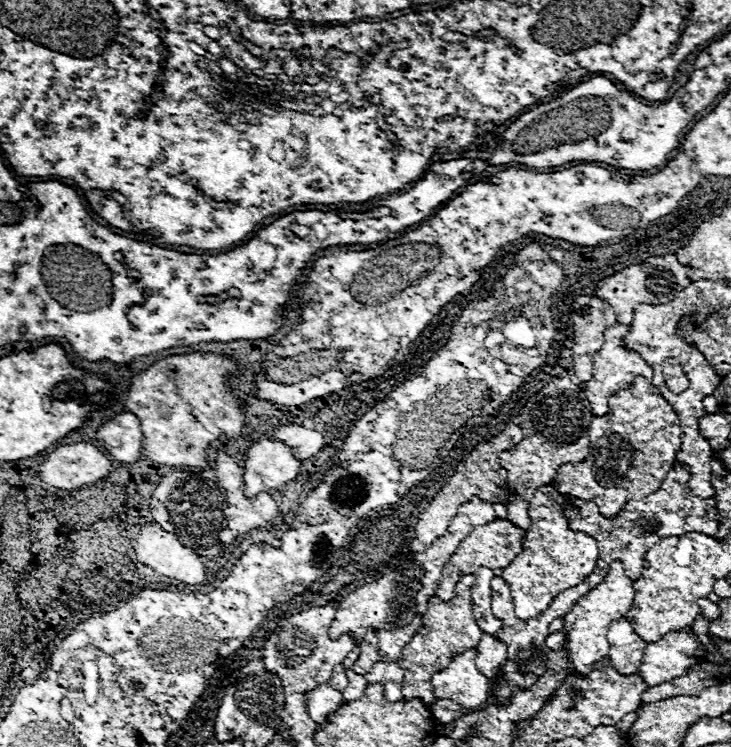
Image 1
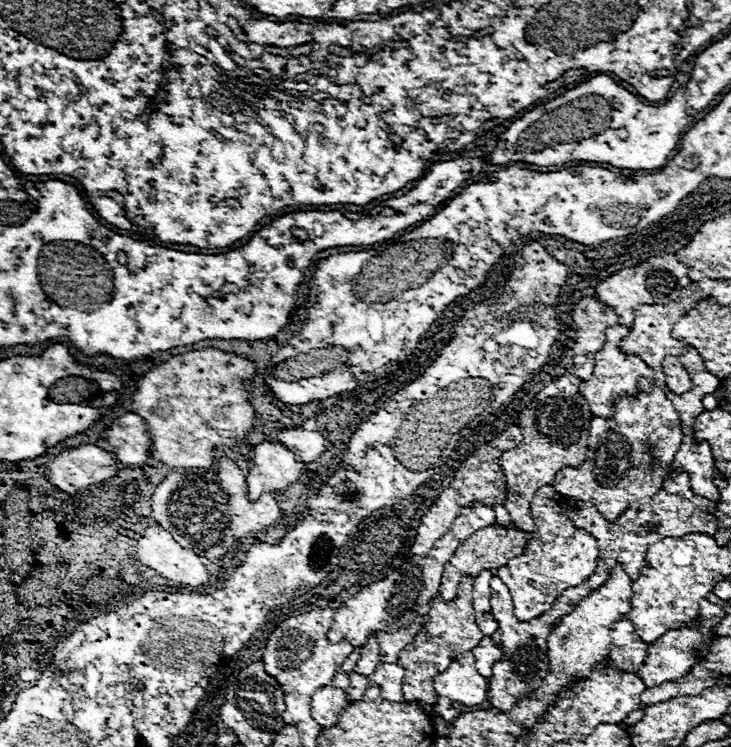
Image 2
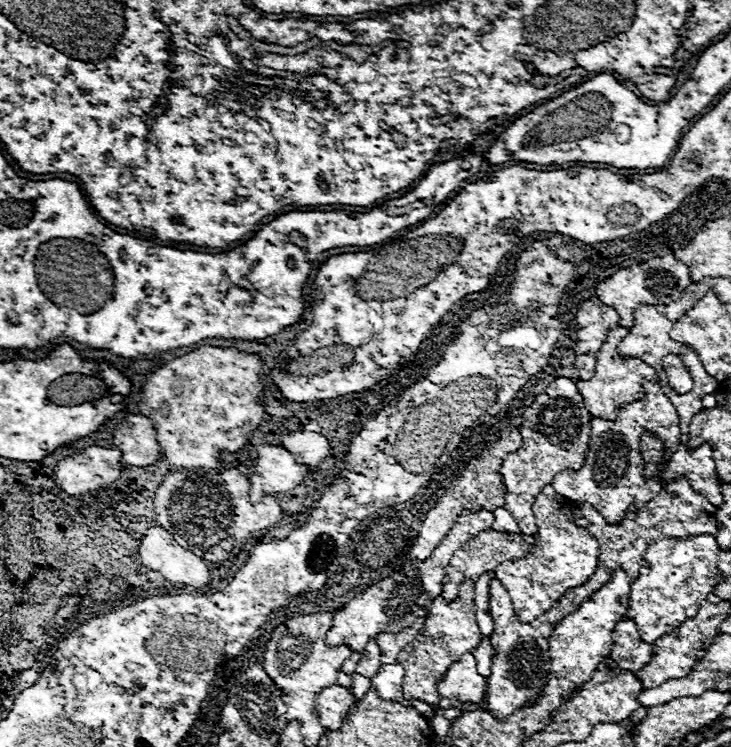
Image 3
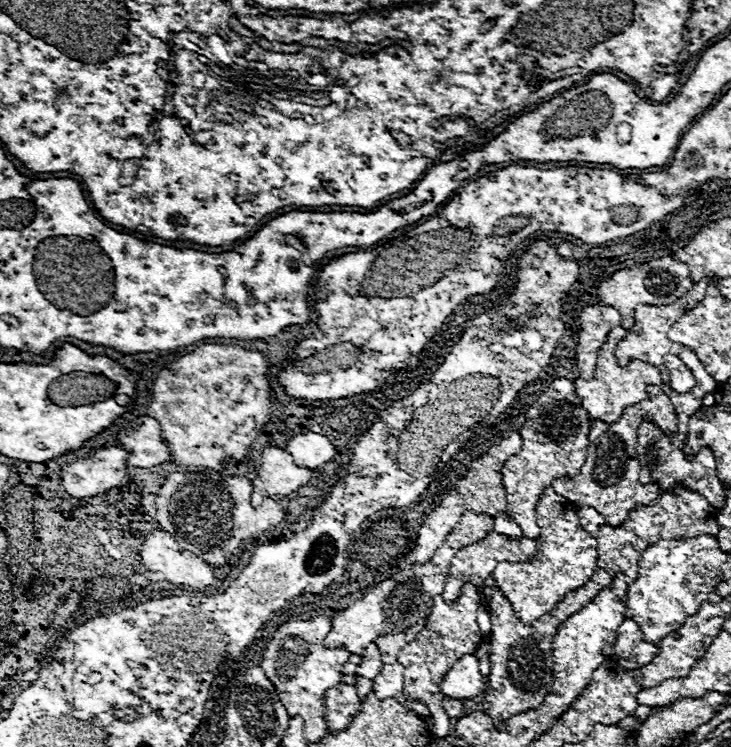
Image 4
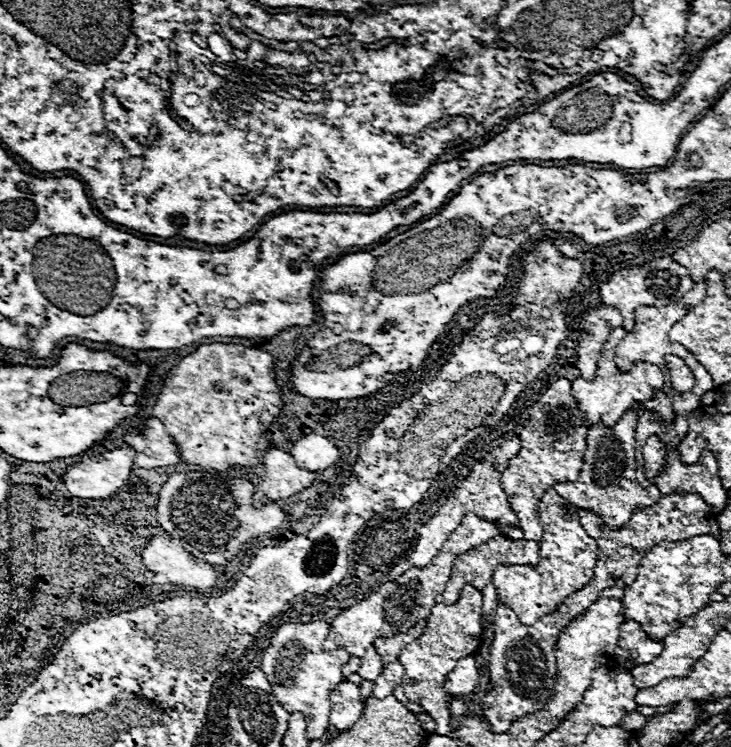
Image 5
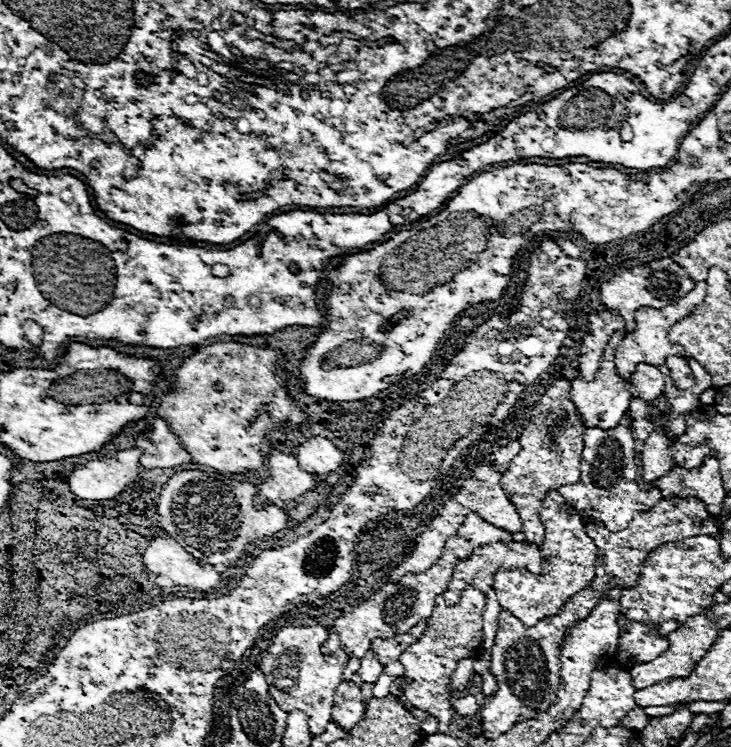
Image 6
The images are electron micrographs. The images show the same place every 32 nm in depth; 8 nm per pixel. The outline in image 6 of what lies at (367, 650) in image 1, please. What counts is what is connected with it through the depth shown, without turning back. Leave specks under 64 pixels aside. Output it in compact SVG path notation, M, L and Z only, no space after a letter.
M368 650L368 654L362 658L362 664L360 664L360 670L358 670L358 674L362 676L362 680L374 684L380 678L382 670L384 670L384 666L376 658L376 654L372 650Z

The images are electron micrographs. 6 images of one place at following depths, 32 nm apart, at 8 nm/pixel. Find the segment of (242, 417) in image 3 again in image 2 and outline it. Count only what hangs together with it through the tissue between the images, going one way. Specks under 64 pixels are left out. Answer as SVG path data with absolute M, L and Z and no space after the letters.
M206 348L164 360L140 376L134 392L130 394L130 410L146 422L146 430L152 440L152 458L178 468L210 468L214 462L214 448L220 444L234 446L240 442L246 436L244 422L252 422L256 416L248 402L248 390L252 388L254 374L256 368L250 360Z

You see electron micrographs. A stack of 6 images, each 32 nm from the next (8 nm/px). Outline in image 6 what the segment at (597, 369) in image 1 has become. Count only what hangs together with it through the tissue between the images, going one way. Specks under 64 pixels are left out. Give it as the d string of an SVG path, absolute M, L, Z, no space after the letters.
M624 332L612 334L612 338L608 340L608 346L604 348L604 356L600 360L600 368L596 372L596 378L591 382L585 381L582 377L575 378L571 381L570 400L576 404L576 408L580 410L580 416L584 420L586 428L614 428L622 414L628 410L628 404L632 398L642 398L642 400L654 400L658 398L658 394L664 392L664 374L648 364L640 364L636 366L636 372L630 378L620 378L616 374L616 366L614 366L614 352L616 352L616 344L620 344L620 340L624 338Z

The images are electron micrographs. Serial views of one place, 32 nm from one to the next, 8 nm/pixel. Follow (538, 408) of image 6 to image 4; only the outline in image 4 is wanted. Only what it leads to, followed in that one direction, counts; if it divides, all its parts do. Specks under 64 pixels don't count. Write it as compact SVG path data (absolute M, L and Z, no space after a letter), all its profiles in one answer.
M556 378L528 408L526 420L520 428L522 448L518 454L508 456L502 470L508 512L522 528L522 534L526 538L536 540L540 536L540 528L534 516L534 504L542 490L550 486L556 476L562 474L574 476L580 472L586 460L588 434L590 434L588 412L584 412L584 408L580 406L580 398L574 392L574 382L568 378Z

